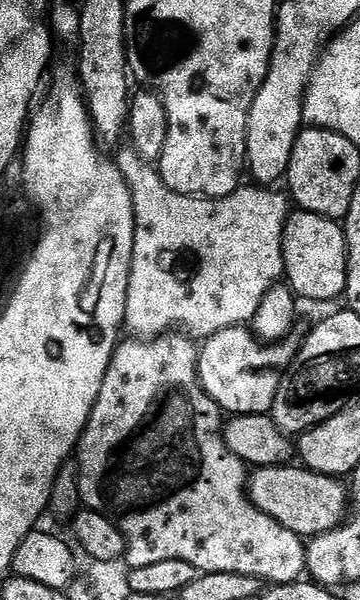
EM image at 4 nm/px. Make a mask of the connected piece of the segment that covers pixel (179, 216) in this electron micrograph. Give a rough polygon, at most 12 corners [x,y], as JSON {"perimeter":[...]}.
{"perimeter":[[130,143],[130,336],[250,326],[288,194],[186,197]]}

